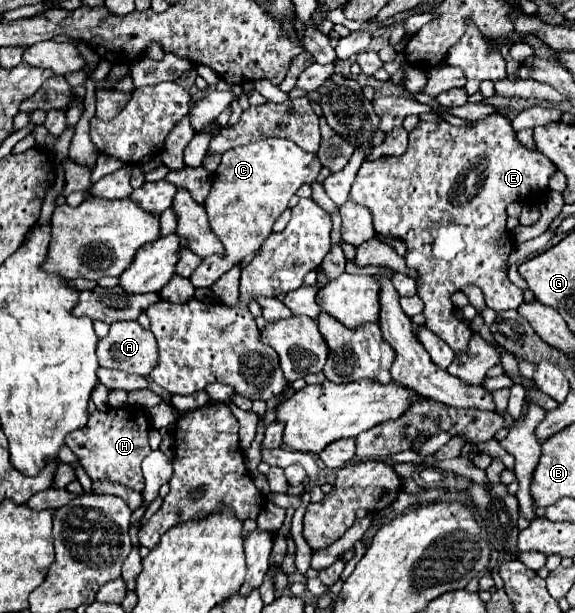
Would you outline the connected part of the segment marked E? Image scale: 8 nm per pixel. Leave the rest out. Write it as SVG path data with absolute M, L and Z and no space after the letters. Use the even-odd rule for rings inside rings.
M494 112L494 114L490 114L488 118L484 118L484 120L478 120L474 126L470 126L470 128L456 128L456 126L452 126L452 124L448 124L448 122L440 122L440 124L434 124L434 122L420 122L412 132L410 132L410 146L408 146L408 150L406 150L406 154L402 154L402 156L382 156L382 158L378 158L378 160L364 160L362 162L362 166L360 166L360 170L358 170L358 174L356 174L356 180L354 180L354 184L352 184L352 190L350 190L350 200L354 200L356 204L362 204L362 206L366 206L366 208L370 208L370 212L374 214L374 228L376 228L376 232L378 234L382 234L382 236L394 236L396 240L402 240L404 244L406 244L406 256L404 256L404 260L406 260L406 266L408 268L412 268L412 270L416 270L416 284L418 284L418 296L422 298L422 302L424 302L424 318L426 318L426 328L428 330L432 330L436 336L440 336L452 350L454 350L454 354L460 354L460 352L466 352L466 348L468 348L468 342L470 342L470 338L472 338L472 330L470 330L470 326L464 322L464 320L460 320L460 318L456 318L454 316L454 304L452 304L452 294L454 292L458 292L458 290L462 290L462 288L466 288L466 286L476 285L478 288L482 288L482 292L484 294L485 302L488 307L496 311L497 313L504 310L510 309L518 309L518 306L524 302L524 298L522 298L522 290L518 288L518 286L514 286L510 280L508 280L508 276L506 276L506 260L508 260L508 256L510 256L510 252L512 252L512 248L514 248L514 242L512 242L512 234L508 232L508 228L506 228L506 206L510 204L510 202L526 202L526 198L530 198L530 200L534 200L536 198L536 194L538 194L538 198L544 198L546 194L548 194L548 190L550 190L550 186L548 186L548 182L550 182L550 176L554 176L556 174L556 166L554 166L554 162L550 162L540 150L528 150L526 146L522 146L518 140L516 140L516 132L512 130L512 126L510 126L510 120L508 118L504 118L502 114L498 114L498 112Z

